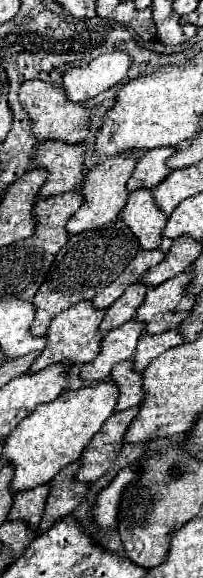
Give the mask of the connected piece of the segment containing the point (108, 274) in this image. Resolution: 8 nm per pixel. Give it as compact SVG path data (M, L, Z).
M116 219L108 225L102 225L100 229L88 229L84 233L72 235L68 239L68 243L58 251L46 281L42 283L36 297L32 299L32 303L36 305L32 333L38 337L46 335L50 321L58 313L66 311L68 307L72 307L78 301L94 299L96 293L100 293L106 285L110 285L124 271L128 261L132 261L132 257L136 257L134 247L138 253L140 243L136 241L136 237L132 237L132 231L124 225L122 219Z

